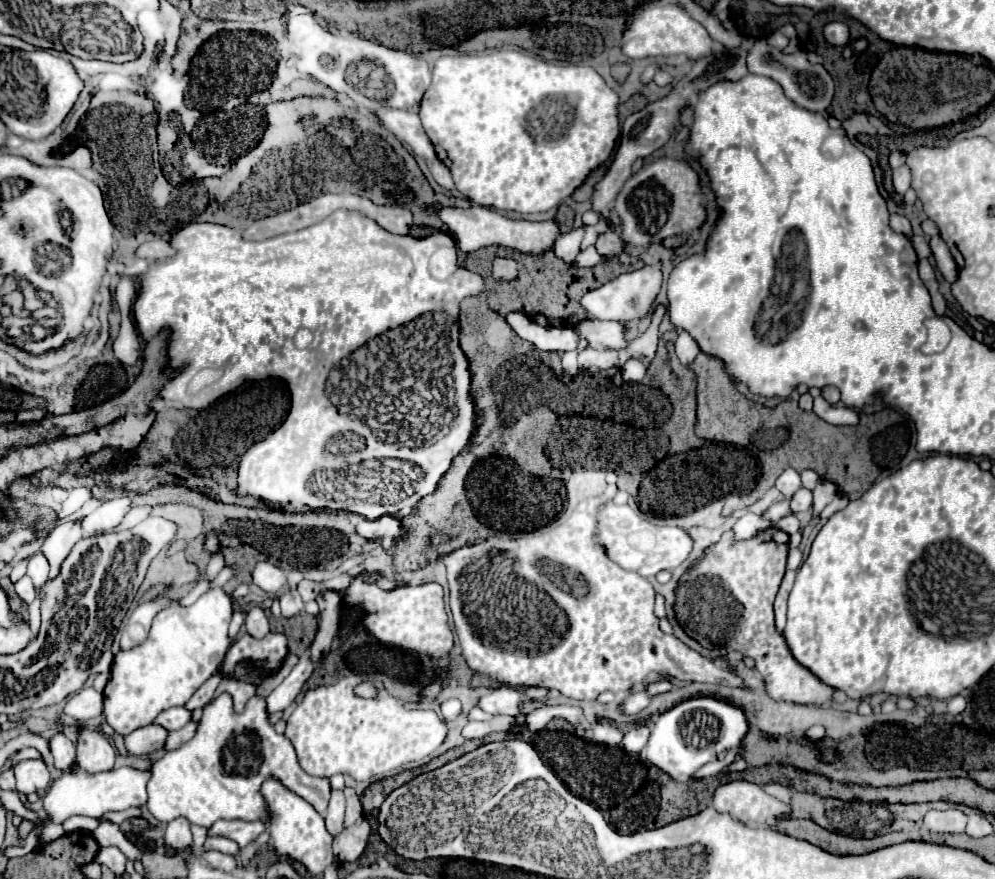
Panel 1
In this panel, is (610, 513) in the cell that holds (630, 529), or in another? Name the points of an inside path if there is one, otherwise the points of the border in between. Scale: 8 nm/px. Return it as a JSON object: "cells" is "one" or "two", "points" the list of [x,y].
{"cells":"one","points":[[620,519]]}

